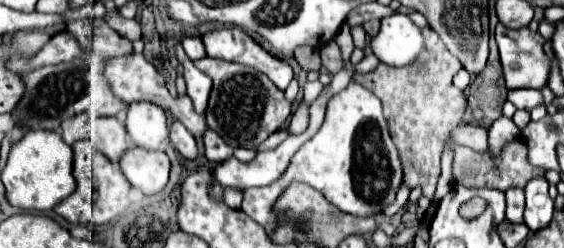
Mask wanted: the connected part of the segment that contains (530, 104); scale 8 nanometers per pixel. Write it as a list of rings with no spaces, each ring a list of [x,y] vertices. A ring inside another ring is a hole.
[[[514,90],[514,92],[508,92],[508,100],[516,108],[524,108],[524,110],[532,110],[534,106],[544,104],[540,90]]]

